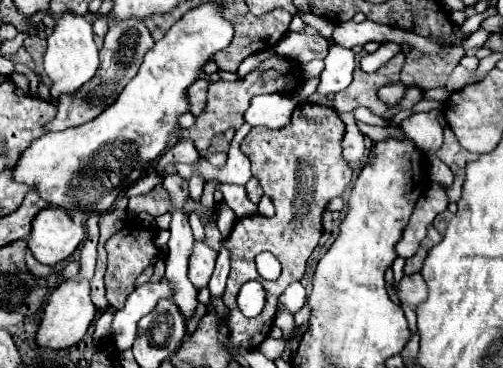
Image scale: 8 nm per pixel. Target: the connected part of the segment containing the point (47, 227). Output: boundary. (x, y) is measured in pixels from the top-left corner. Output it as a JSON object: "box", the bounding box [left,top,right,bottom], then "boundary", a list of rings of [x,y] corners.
{"box":[26,207,84,265],"boundary":[[[56,207],[42,209],[26,239],[32,255],[44,265],[56,265],[70,257],[84,239],[84,229],[76,225],[66,211]]]}

